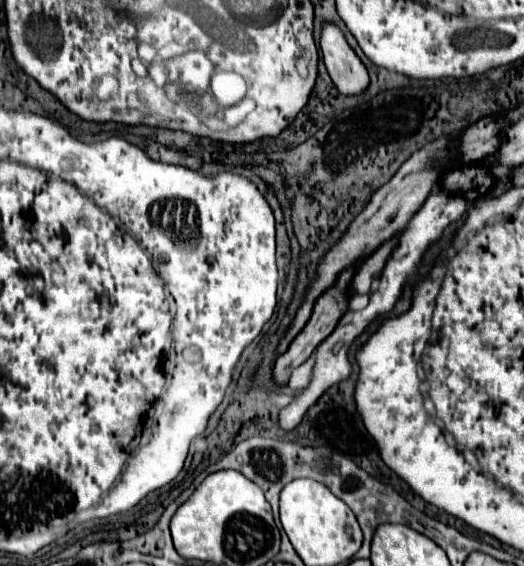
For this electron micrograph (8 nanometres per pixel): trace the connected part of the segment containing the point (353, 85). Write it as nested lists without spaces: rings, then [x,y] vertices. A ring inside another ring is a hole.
[[[323,23],[319,47],[325,67],[335,87],[345,95],[357,95],[369,85],[369,75],[357,53],[349,47],[343,31],[335,23]]]

